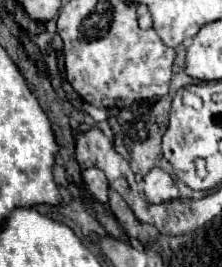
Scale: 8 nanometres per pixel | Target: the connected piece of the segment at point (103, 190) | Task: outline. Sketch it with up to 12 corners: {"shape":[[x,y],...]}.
{"shape":[[98,168],[82,172],[98,202],[108,202],[108,180]]}

